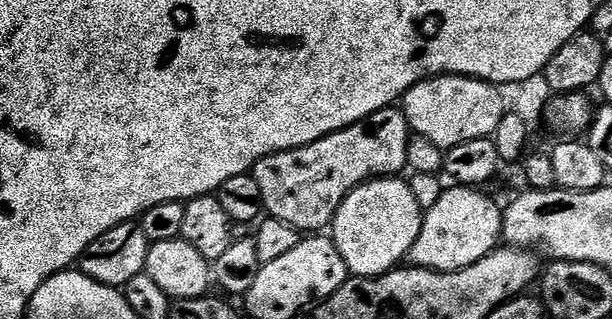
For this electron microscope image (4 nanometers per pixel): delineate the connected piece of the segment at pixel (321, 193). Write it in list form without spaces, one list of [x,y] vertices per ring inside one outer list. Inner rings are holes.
[[[389,107],[374,111],[374,115],[309,145],[271,153],[269,157],[262,158],[251,171],[258,183],[258,191],[262,191],[263,212],[274,219],[282,219],[282,223],[290,223],[290,227],[300,230],[304,235],[316,235],[327,230],[336,218],[341,203],[369,178],[394,177],[405,172],[409,136],[408,120],[403,108]]]

